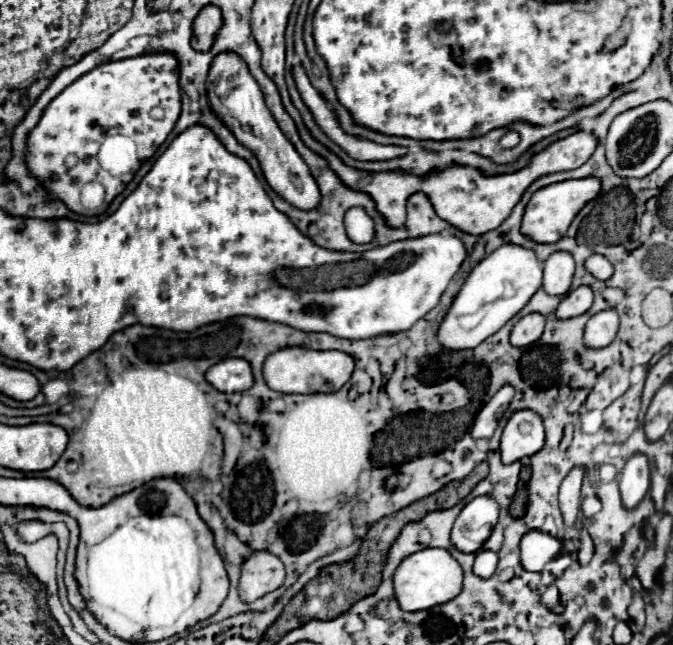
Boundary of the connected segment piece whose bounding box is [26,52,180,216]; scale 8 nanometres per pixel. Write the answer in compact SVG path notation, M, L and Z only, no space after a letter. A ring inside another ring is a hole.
M158 52L96 66L92 72L84 74L66 90L62 90L46 106L40 122L30 130L26 140L26 166L38 184L44 186L50 200L64 202L68 210L76 214L102 214L106 206L120 192L124 192L134 174L112 176L106 170L98 170L96 156L100 144L112 134L130 136L138 146L138 158L152 158L180 116L178 76L180 60L172 52ZM152 108L162 108L164 116L160 120L150 118ZM90 180L98 180L108 186L106 206L98 212L84 210L80 204L80 188Z

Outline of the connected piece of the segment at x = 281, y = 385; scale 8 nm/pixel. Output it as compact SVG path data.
M288 348L278 350L264 362L264 380L276 392L286 394L310 394L310 392L338 392L354 372L354 358L338 350L304 350Z

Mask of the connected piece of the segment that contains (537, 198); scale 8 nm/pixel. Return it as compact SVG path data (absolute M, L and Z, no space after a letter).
M594 176L590 178L578 178L578 180L564 180L564 182L556 182L550 186L544 186L540 190L534 192L534 196L530 198L526 212L524 212L524 234L528 234L532 240L536 242L556 242L560 240L570 222L574 220L574 216L590 202L594 200L602 190L602 182Z

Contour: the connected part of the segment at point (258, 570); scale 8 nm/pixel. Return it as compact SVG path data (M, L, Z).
M268 550L252 552L244 560L239 580L239 595L244 602L254 602L260 596L280 588L284 582L284 564Z

